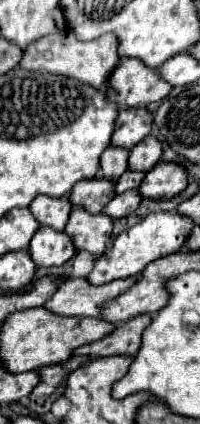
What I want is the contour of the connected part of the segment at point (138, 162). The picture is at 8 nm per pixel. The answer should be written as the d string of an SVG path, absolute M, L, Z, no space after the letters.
M156 137L142 139L132 151L130 151L130 171L150 171L158 161L162 159L162 141Z

